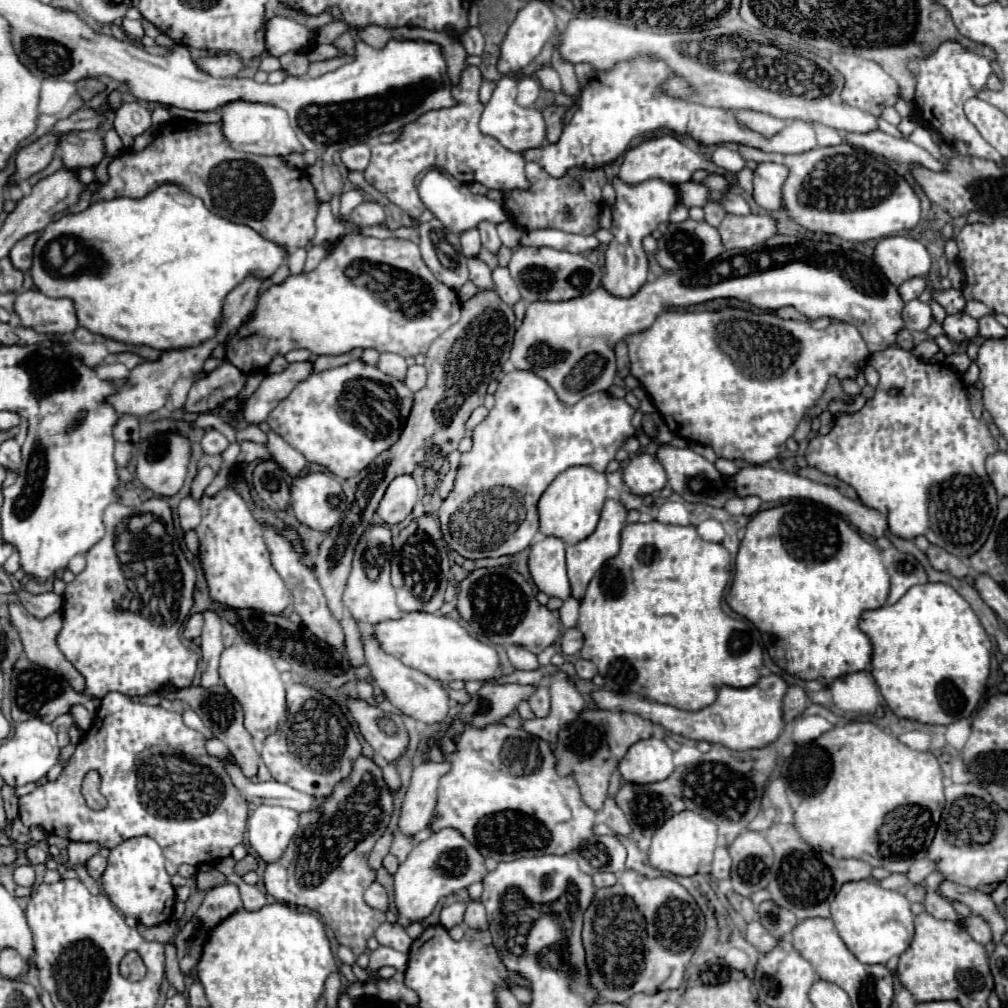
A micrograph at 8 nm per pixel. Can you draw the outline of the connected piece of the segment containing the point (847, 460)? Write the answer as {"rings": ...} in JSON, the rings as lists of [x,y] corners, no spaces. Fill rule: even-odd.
{"rings":[[[899,347],[873,353],[871,359],[877,359],[877,371],[881,377],[875,397],[855,415],[835,417],[835,427],[829,435],[813,437],[805,451],[807,465],[851,485],[867,507],[887,515],[889,531],[893,535],[903,539],[925,535],[933,545],[941,545],[957,557],[975,555],[975,551],[979,551],[987,541],[995,521],[997,495],[987,477],[985,461],[987,455],[999,451],[999,443],[991,433],[987,433],[987,425],[973,417],[967,389],[949,365],[929,365],[911,351]],[[891,387],[901,389],[899,397],[889,397]]]}

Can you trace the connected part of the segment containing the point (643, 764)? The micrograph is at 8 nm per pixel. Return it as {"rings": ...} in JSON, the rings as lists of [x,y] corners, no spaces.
{"rings":[[[655,737],[631,745],[627,755],[619,763],[623,779],[637,785],[663,781],[671,775],[673,769],[673,751],[663,739]]]}

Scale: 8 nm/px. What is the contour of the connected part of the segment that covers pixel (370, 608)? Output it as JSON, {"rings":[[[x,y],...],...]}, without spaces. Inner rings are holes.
{"rings":[[[371,525],[367,527],[365,535],[359,539],[355,547],[353,557],[353,569],[347,579],[347,587],[343,593],[343,605],[351,613],[355,621],[375,625],[385,619],[399,619],[403,613],[397,607],[395,599],[395,587],[391,585],[389,573],[391,573],[391,547],[393,547],[393,535],[387,525]]]}

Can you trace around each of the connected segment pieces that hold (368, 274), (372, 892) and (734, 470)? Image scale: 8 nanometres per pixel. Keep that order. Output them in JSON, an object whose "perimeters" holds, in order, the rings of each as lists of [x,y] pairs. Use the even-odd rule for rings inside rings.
{"perimeters":[[[[347,233],[315,271],[287,277],[259,295],[253,317],[227,341],[227,361],[243,373],[257,373],[265,371],[275,355],[293,349],[309,349],[313,355],[375,349],[415,357],[427,353],[431,343],[459,321],[459,315],[459,295],[433,277],[415,243]]],[[[377,881],[371,883],[365,891],[365,901],[377,909],[377,911],[387,911],[389,909],[389,897],[387,897],[387,891],[383,889],[383,885],[379,885]]],[[[719,459],[717,463],[715,463],[715,467],[721,471],[721,473],[725,473],[725,475],[737,475],[739,473],[739,463],[735,463],[735,461],[729,461],[729,459]]]]}

